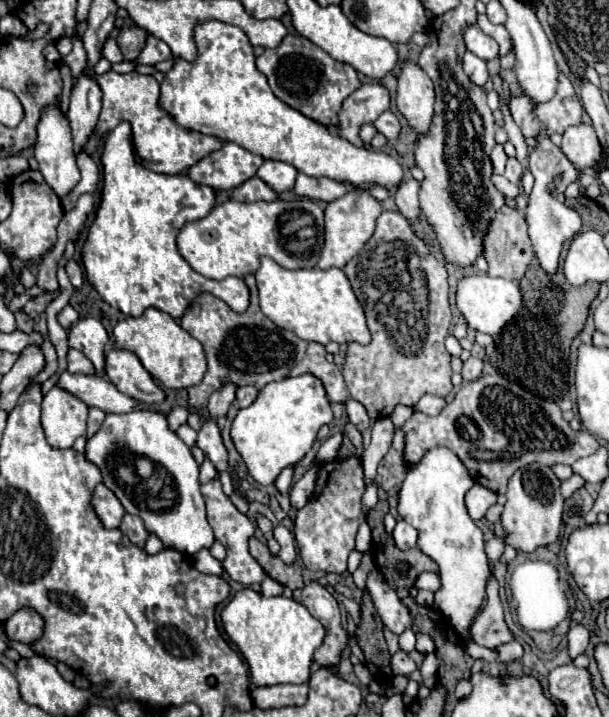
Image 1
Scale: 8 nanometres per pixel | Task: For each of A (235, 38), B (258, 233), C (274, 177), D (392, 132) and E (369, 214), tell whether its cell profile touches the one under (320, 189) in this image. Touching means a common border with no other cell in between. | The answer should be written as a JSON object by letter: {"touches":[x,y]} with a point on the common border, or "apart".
{"A":{"touches":[321,177]},"B":{"touches":[308,198]},"C":{"touches":[295,181]},"D":"apart","E":{"touches":[340,196]}}

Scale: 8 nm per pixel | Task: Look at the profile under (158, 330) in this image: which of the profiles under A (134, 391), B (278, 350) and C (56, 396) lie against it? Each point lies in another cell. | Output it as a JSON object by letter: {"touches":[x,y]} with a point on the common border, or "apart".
{"A":{"touches":[136,357]},"B":{"touches":[202,349]},"C":"apart"}

